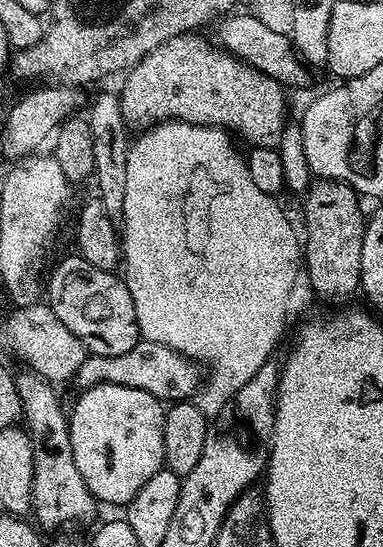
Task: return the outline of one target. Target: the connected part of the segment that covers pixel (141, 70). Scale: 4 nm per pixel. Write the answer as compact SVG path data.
M195 32L178 35L174 39L162 43L158 47L154 47L154 51L150 51L145 55L134 68L127 70L126 76L123 78L123 80L125 79L124 86L122 86L121 89L118 89L121 111L126 125L128 127L134 127L134 125L151 127L161 121L171 121L173 119L177 121L185 121L191 125L215 125L217 129L225 130L229 134L235 135L237 138L239 138L238 136L245 137L250 143L249 146L258 149L276 149L280 144L282 131L286 124L284 112L287 111L288 105L284 102L284 93L286 93L285 86L281 85L280 82L275 81L272 77L266 76L265 73L261 73L259 69L253 69L247 61L242 61L239 57L232 56L231 53L225 51L223 48L217 47L215 44L212 46L204 37L196 36L200 35L197 35Z

